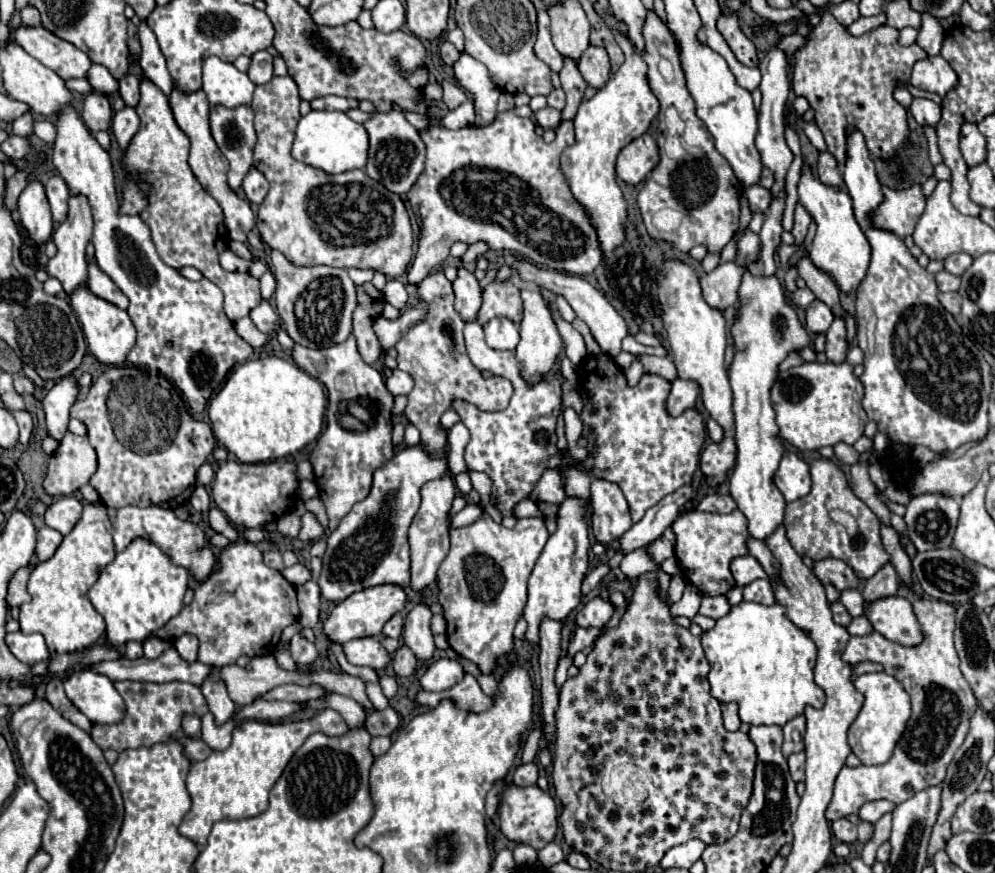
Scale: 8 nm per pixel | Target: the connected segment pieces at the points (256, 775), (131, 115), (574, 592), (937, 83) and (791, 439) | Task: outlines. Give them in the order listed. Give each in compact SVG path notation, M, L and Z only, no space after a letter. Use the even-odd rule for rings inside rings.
M324 710L318 712L312 720L300 722L270 724L260 720L242 720L236 724L232 744L226 750L214 750L206 760L192 764L186 780L192 808L178 828L180 834L194 840L198 846L204 846L214 822L240 820L262 814L268 808L270 788L280 778L294 752L314 732L322 732L326 736L342 736L348 732L348 726L336 710ZM304 726L310 730L304 730Z
M126 106L124 110L114 114L114 118L112 118L112 134L114 134L114 138L116 138L122 152L128 148L134 134L138 132L138 128L140 128L140 118L138 118L134 108Z
M566 498L558 510L558 530L548 538L534 570L528 580L528 602L524 618L528 622L526 640L538 644L542 620L566 622L568 616L580 606L580 586L588 572L588 516L590 508L578 498Z
M930 56L914 64L910 84L926 92L946 96L950 90L956 88L958 76L942 56Z
M804 362L796 368L780 372L770 396L776 412L776 424L780 428L778 436L800 450L818 450L838 442L854 444L864 434L864 426L869 421L860 404L864 386L854 376L848 362Z

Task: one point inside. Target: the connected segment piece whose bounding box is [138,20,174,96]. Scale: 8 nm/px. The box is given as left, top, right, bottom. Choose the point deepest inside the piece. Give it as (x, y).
(153, 63)

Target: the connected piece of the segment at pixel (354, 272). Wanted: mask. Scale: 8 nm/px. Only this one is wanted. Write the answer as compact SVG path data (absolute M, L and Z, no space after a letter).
M350 268L350 270L348 270L348 274L350 274L350 278L354 280L354 284L356 284L356 286L360 286L360 284L364 284L364 282L372 280L372 276L374 276L374 272L372 272L372 270L368 270L368 268Z

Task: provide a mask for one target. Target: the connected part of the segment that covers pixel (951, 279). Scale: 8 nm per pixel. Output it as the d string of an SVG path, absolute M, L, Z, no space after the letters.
M940 270L936 274L936 282L938 282L938 288L942 292L950 292L950 290L958 290L960 288L960 278L954 276L954 274L948 274L946 270Z

